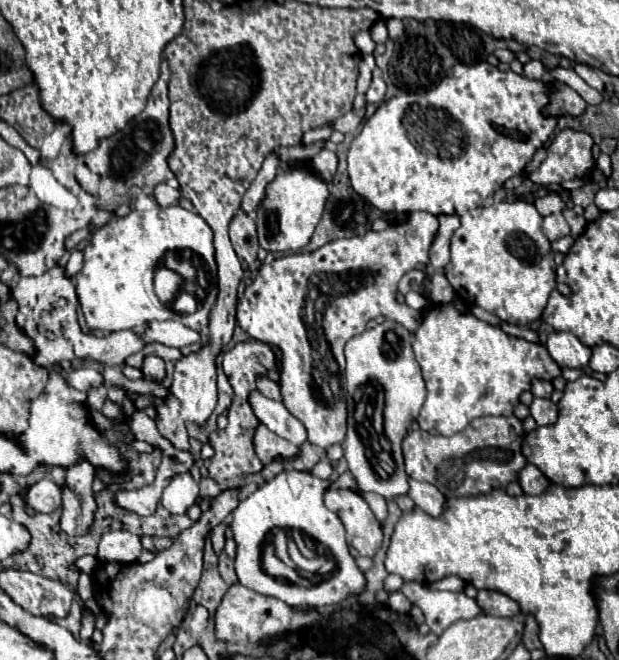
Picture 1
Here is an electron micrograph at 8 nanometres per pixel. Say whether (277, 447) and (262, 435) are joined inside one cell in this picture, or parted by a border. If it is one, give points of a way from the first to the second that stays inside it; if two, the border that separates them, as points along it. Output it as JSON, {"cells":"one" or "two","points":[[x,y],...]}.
{"cells":"one","points":[[267,445]]}

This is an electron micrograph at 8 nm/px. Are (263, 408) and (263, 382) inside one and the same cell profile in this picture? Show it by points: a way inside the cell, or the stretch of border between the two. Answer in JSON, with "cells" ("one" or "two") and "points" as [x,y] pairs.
{"cells":"two","points":[[257,390],[262,395],[264,395],[264,397],[275,399],[276,401],[282,400]]}

